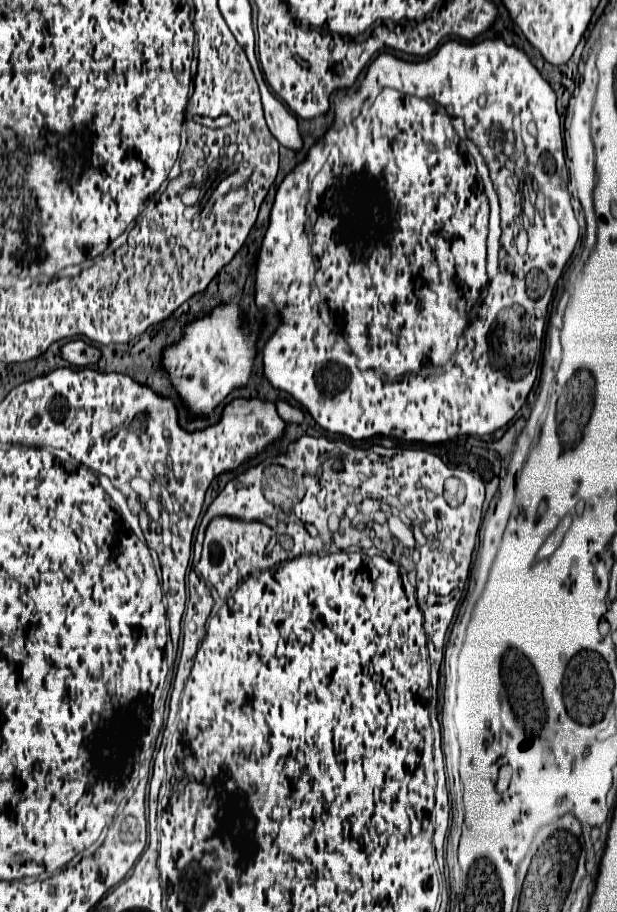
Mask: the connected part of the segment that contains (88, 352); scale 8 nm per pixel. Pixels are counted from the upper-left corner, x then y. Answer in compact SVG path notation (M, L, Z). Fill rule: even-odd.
M78 339L78 341L70 341L62 347L62 357L76 367L86 367L86 365L96 363L102 357L102 351L94 345L88 345Z

